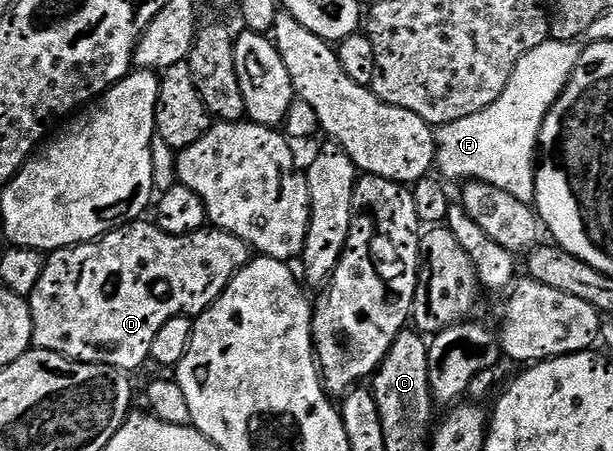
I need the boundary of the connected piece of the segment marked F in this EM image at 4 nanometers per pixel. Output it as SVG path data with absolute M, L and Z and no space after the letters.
M548 40L544 44L532 48L532 52L520 56L516 68L512 68L512 76L508 80L504 92L500 92L500 96L492 104L488 104L488 108L484 108L472 116L464 116L464 120L456 120L437 127L434 136L434 143L438 146L437 173L443 179L462 178L461 180L492 184L492 188L500 188L500 192L508 192L508 196L516 196L516 200L533 203L536 155L540 150L538 145L540 128L544 124L552 104L556 104L556 100L564 92L576 64L580 60L583 47L578 45L577 41L555 42Z

